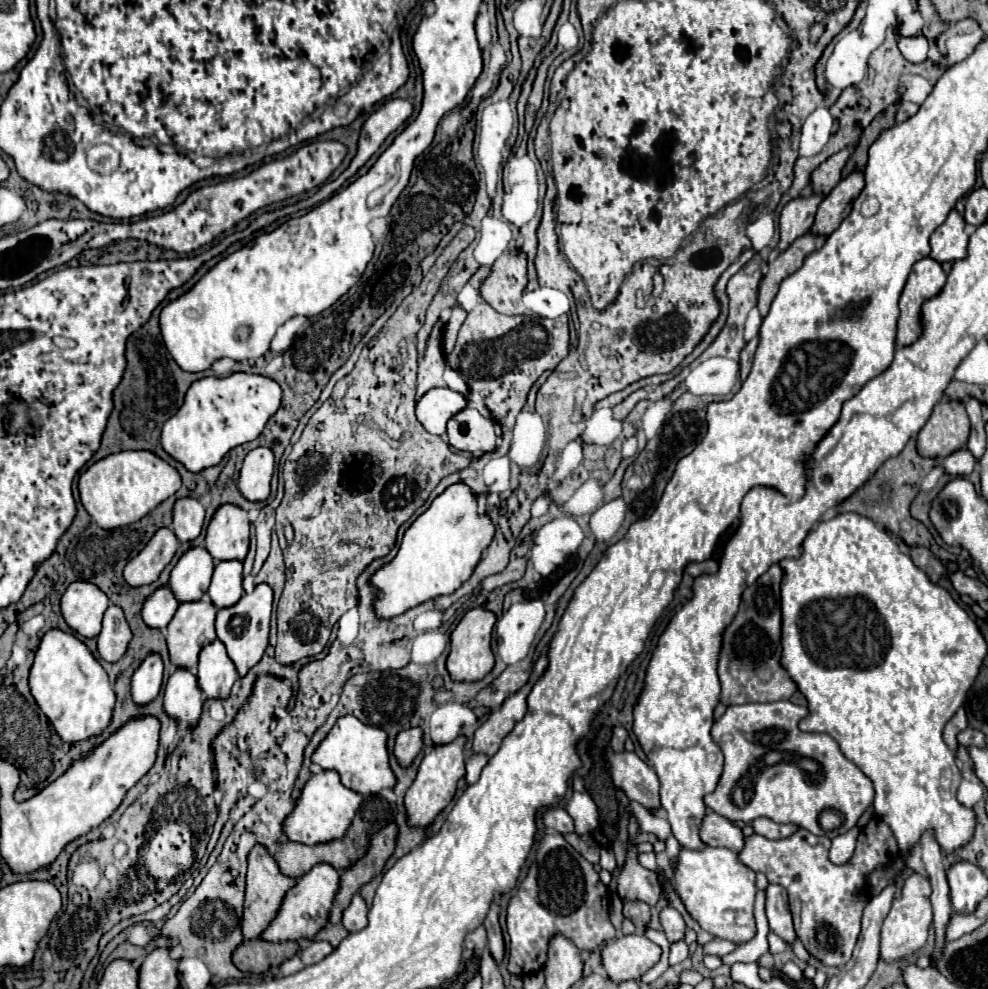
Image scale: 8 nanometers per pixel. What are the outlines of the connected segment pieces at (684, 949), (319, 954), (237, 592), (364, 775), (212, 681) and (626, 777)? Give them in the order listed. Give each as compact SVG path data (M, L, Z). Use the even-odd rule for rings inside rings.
M684 940L670 944L670 964L678 964L688 956L688 944Z
M314 940L314 942L310 942L310 944L304 946L304 950L300 952L300 960L302 960L306 966L310 966L310 964L316 964L316 962L320 962L322 958L326 958L332 950L334 950L332 944Z
M236 560L218 564L214 568L212 584L208 588L210 602L218 610L222 610L238 604L242 594L242 564L236 564Z
M342 716L334 724L330 734L316 748L312 762L322 766L324 770L338 772L342 778L342 784L362 796L378 794L384 788L396 786L396 776L390 768L390 756L388 756L386 742L388 742L388 734L384 730L366 726L354 716Z
M220 640L202 648L196 678L204 698L228 698L238 676L236 666L232 664L232 660L228 660L226 648L224 644L220 644Z
M608 752L606 760L612 768L612 780L614 786L624 790L624 794L642 804L646 810L658 810L660 808L660 782L656 772L636 756L636 752Z

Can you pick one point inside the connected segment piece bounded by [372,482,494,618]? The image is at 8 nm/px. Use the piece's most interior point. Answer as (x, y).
(438, 553)

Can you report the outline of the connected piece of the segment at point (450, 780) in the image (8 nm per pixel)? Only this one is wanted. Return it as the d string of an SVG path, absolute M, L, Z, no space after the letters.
M460 734L456 740L452 740L448 744L438 744L430 752L424 754L424 758L418 766L418 774L404 798L410 826L432 824L434 818L438 816L438 812L452 802L454 792L456 792L456 782L464 776L464 744L466 744L466 736Z

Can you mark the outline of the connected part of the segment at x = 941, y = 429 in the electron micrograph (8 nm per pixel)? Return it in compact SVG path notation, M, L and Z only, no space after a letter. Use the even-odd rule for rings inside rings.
M942 400L918 434L918 454L924 458L950 456L966 446L968 434L970 422L964 404Z

